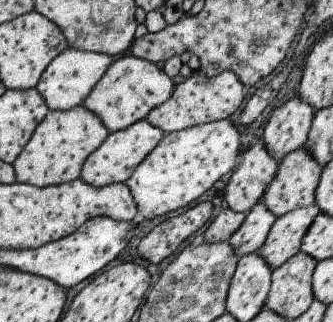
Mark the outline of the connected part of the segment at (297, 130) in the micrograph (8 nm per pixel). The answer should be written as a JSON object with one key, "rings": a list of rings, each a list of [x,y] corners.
{"rings":[[[299,97],[273,111],[261,138],[273,159],[279,163],[287,154],[304,147],[315,112],[314,107]]]}

